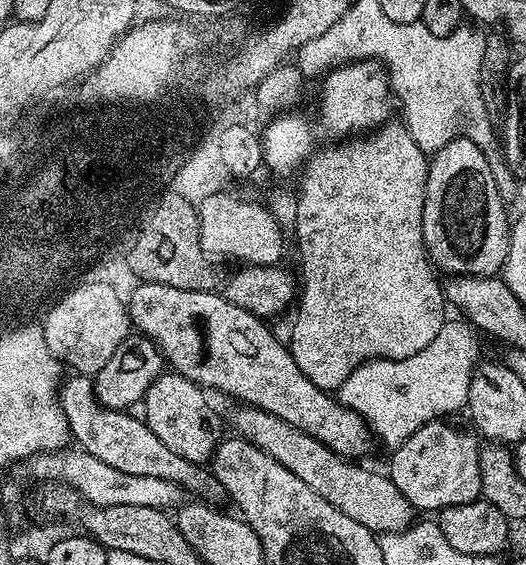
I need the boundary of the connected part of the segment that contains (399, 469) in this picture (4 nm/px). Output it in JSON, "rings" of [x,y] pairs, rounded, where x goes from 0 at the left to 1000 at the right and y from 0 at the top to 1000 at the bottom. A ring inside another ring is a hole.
{"rings":[[[859,743],[812,747],[787,765],[787,772],[743,798],[745,819],[734,827],[734,837],[749,864],[779,885],[785,904],[835,906],[863,892],[894,892],[914,880],[914,791],[905,789],[907,770],[890,761],[865,754]]]}

